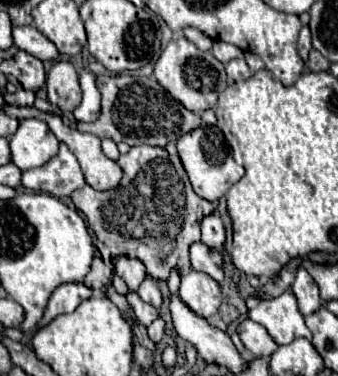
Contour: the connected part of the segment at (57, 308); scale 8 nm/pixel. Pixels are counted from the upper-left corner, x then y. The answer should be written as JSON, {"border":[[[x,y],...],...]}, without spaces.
{"border":[[[63,283],[59,285],[53,295],[49,297],[45,315],[41,319],[41,323],[49,323],[49,319],[61,315],[61,313],[71,313],[79,307],[81,301],[91,299],[93,297],[93,289],[89,289],[85,283]]]}

